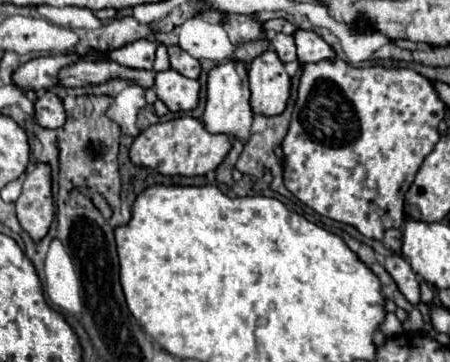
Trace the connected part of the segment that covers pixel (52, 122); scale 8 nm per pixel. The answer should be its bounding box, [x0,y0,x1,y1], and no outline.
[35,91,67,129]

